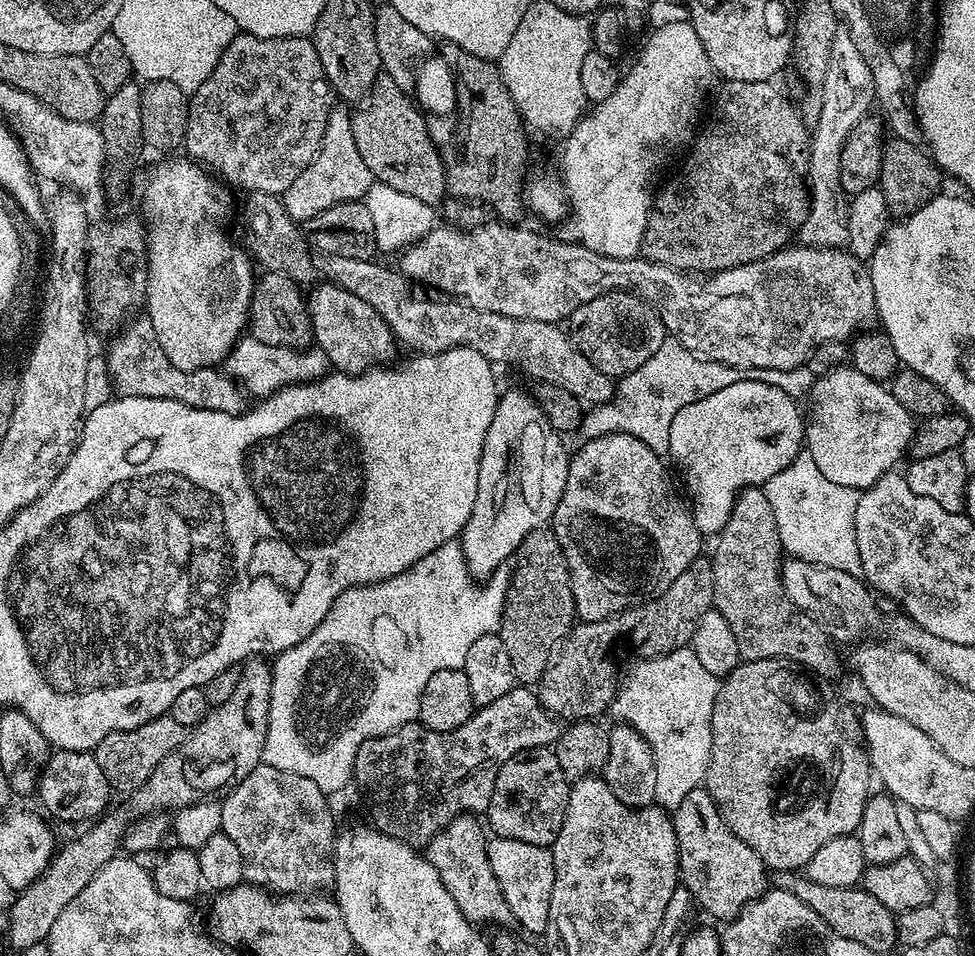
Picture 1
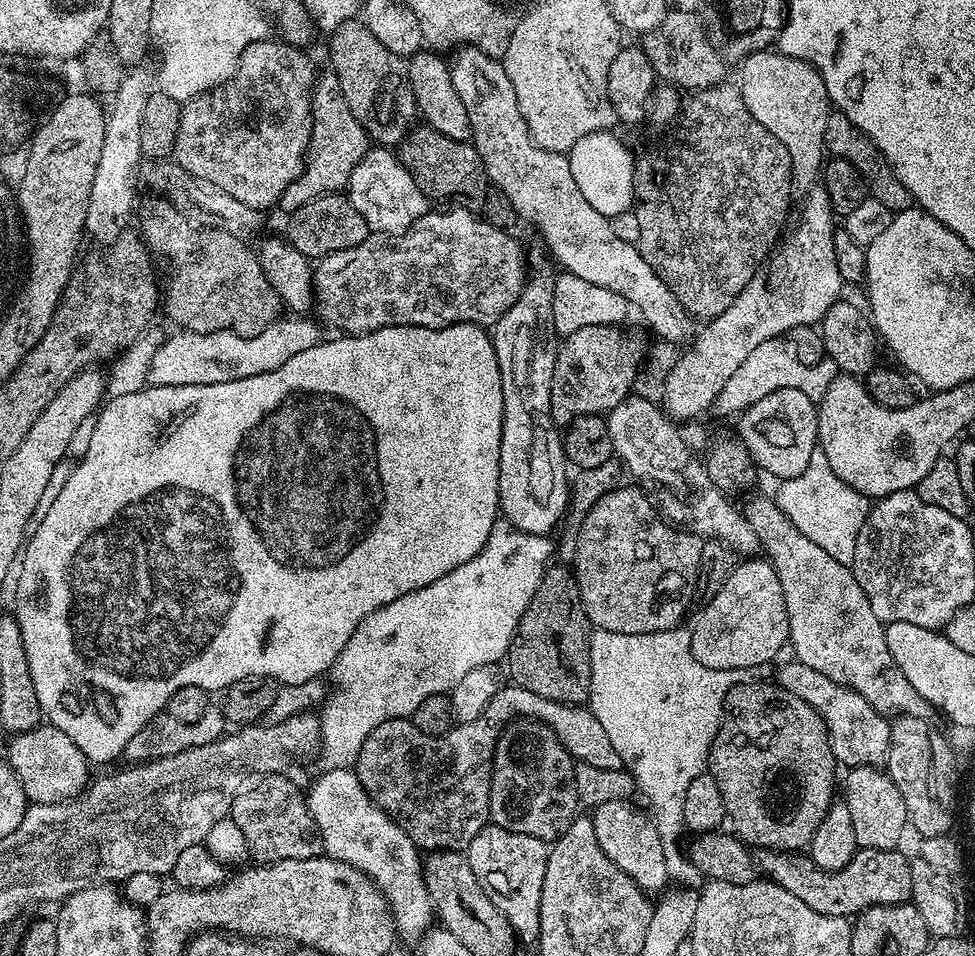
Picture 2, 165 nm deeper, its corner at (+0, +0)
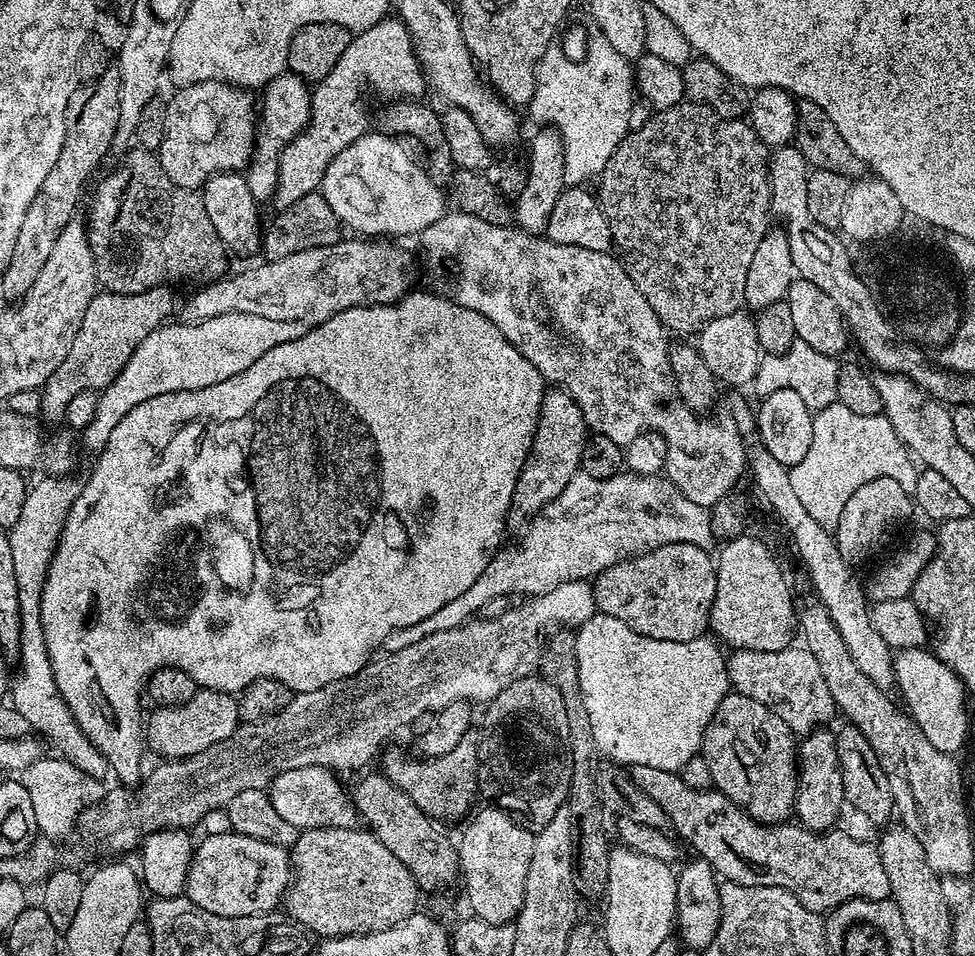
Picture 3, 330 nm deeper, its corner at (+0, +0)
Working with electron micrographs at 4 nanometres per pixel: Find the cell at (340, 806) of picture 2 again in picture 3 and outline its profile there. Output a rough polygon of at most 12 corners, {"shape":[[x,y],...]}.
{"shape":[[302,766],[273,778],[274,808],[299,828],[355,828],[335,771]]}

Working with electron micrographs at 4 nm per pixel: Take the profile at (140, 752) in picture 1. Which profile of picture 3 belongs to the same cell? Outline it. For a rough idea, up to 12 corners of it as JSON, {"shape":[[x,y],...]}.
{"shape":[[200,688],[156,708],[146,744],[165,761],[202,754],[240,727],[233,693]]}

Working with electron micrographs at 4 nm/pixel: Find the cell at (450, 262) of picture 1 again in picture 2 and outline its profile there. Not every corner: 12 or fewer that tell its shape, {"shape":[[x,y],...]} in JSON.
{"shape":[[475,211],[319,257],[340,334],[491,326],[526,248]]}

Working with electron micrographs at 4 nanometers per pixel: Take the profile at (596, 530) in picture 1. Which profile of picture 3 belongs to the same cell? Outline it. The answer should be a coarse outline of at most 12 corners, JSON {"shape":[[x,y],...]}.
{"shape":[[671,544],[595,577],[597,609],[646,638],[709,631],[717,565]]}

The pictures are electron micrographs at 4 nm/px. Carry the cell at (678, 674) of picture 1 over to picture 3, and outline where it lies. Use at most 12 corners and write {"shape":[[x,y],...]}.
{"shape":[[575,629],[601,757],[679,773],[730,691],[707,635]]}

